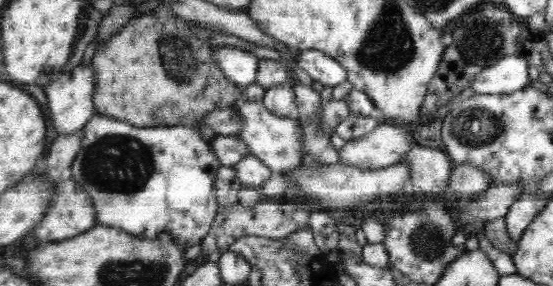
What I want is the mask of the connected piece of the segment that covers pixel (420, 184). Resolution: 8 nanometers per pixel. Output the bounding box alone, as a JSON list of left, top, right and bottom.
[400,145,458,196]

